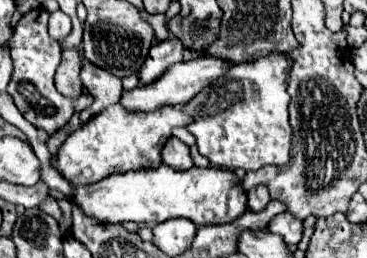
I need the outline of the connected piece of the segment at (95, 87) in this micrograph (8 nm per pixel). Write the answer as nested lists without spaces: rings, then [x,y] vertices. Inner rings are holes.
[[[82,46],[78,48],[80,58],[82,58],[82,74],[80,80],[88,94],[94,98],[94,104],[88,108],[88,114],[98,114],[106,106],[116,104],[118,98],[122,96],[122,80],[116,78],[114,74],[86,62],[86,56],[82,54]]]

